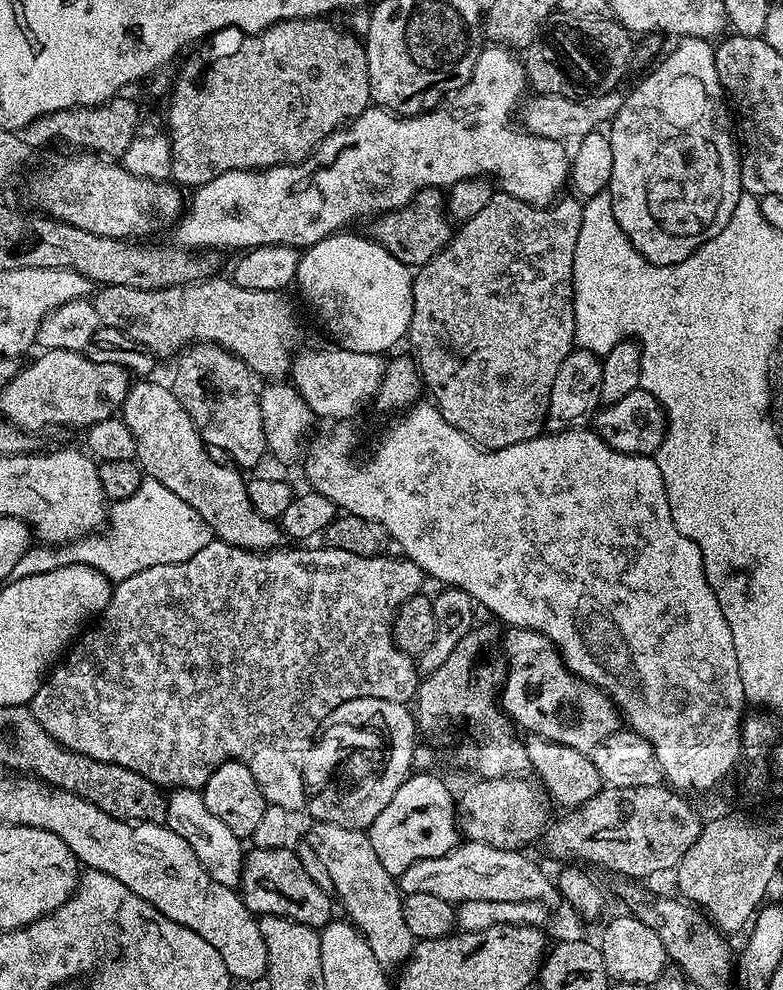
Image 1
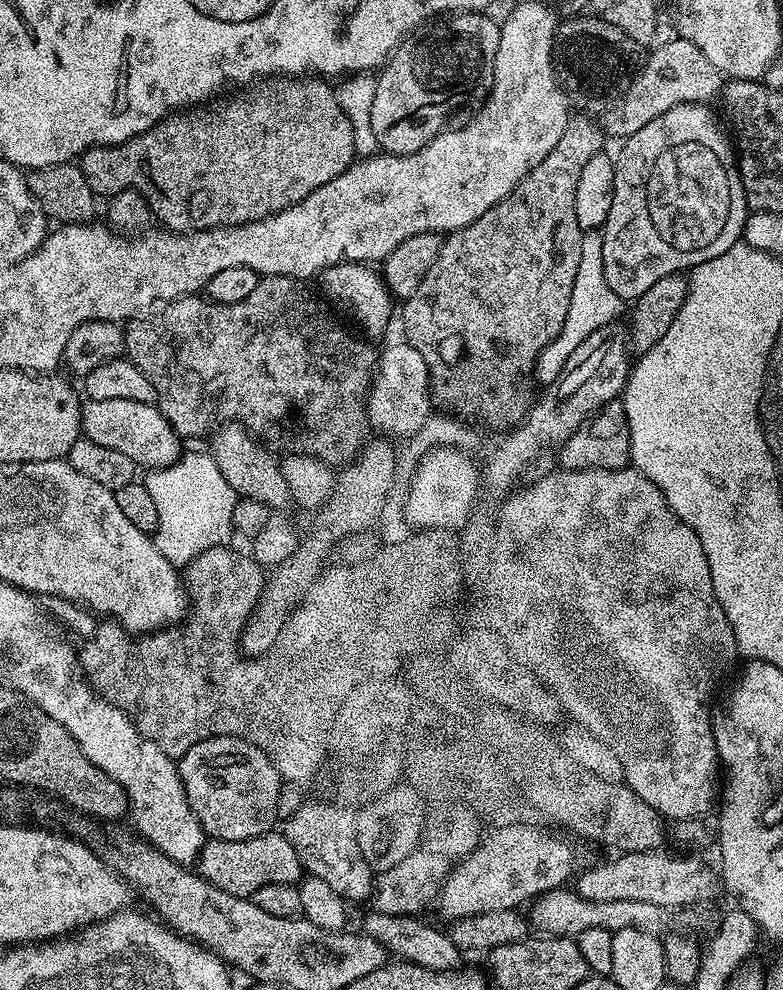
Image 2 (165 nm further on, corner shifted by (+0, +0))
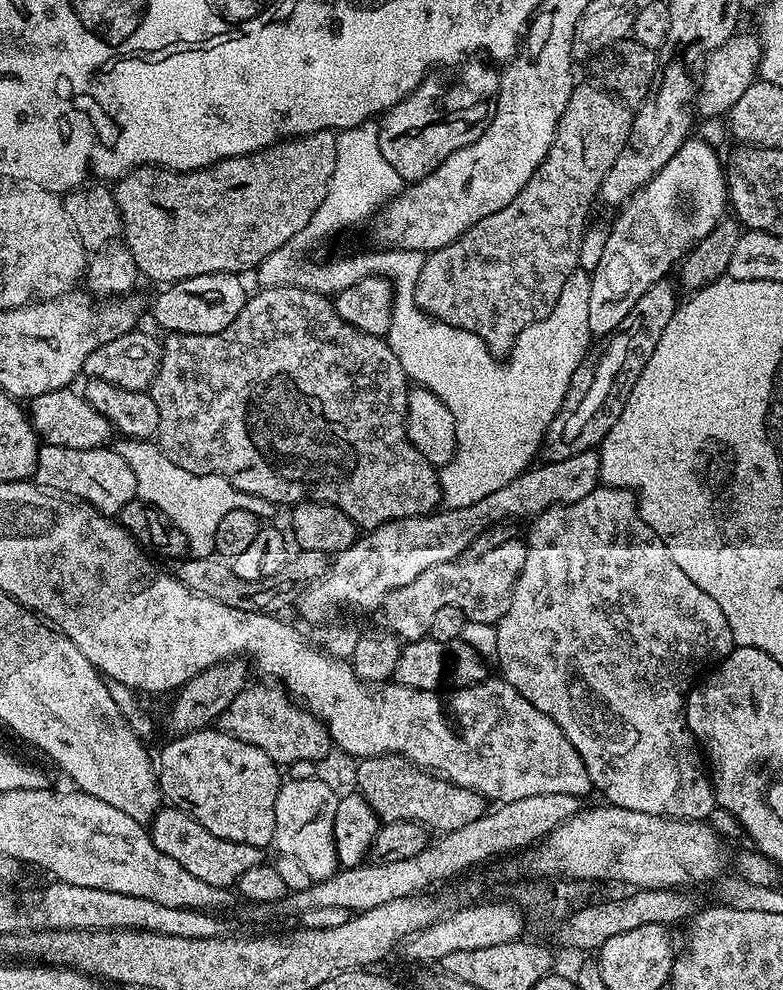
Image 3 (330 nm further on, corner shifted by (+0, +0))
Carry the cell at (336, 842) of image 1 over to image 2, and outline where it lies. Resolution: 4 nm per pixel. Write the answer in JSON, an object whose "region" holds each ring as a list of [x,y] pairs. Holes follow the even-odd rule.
{"region":[[[306,802],[286,822],[286,835],[290,846],[294,846],[305,869],[311,875],[334,886],[334,890],[338,890],[338,894],[345,901],[367,901],[374,891],[374,873],[366,858],[362,858],[362,850],[358,850],[356,812],[343,803],[335,803]]]}

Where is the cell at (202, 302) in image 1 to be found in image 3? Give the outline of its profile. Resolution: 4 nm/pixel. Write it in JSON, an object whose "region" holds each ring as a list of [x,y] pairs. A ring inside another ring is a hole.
{"region":[[[278,286],[277,288],[260,288],[256,293],[249,295],[244,301],[242,310],[238,314],[238,318],[234,318],[234,322],[230,322],[230,326],[226,326],[226,330],[222,330],[218,334],[182,334],[181,332],[173,332],[165,335],[162,340],[160,350],[160,365],[158,366],[158,374],[154,378],[150,395],[154,398],[154,406],[158,406],[158,430],[154,437],[155,443],[160,445],[160,449],[166,454],[166,458],[170,458],[170,462],[174,462],[174,466],[182,466],[182,470],[190,470],[190,474],[210,474],[211,476],[221,476],[226,478],[238,490],[242,490],[251,496],[262,498],[266,502],[270,502],[274,506],[280,504],[288,504],[287,506],[295,506],[304,503],[305,500],[317,500],[323,504],[334,506],[338,510],[342,510],[349,518],[356,523],[357,529],[371,530],[382,526],[386,522],[394,522],[402,518],[410,518],[411,516],[427,516],[429,512],[437,511],[440,499],[440,478],[437,469],[427,460],[422,458],[422,454],[411,442],[408,441],[408,431],[404,425],[404,419],[408,413],[408,393],[410,391],[410,381],[406,373],[402,370],[402,362],[398,362],[398,358],[394,358],[394,350],[390,350],[387,339],[382,336],[371,336],[362,330],[358,330],[354,326],[350,326],[350,322],[346,322],[336,312],[335,303],[329,297],[322,295],[320,292],[311,292],[305,288],[295,288],[294,286]]]}

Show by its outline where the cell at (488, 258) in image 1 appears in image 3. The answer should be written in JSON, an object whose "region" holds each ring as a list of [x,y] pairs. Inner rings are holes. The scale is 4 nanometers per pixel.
{"region":[[[577,83],[568,95],[566,110],[558,122],[556,140],[546,158],[534,170],[530,182],[518,190],[514,202],[506,202],[502,210],[486,214],[482,222],[474,222],[470,230],[454,242],[427,253],[416,283],[416,301],[422,311],[443,324],[458,326],[478,334],[497,358],[507,357],[514,342],[520,339],[526,326],[548,316],[561,303],[562,286],[580,264],[580,243],[586,231],[584,219],[597,203],[602,178],[614,166],[614,158],[622,154],[622,146],[630,138],[633,109],[626,107],[617,96],[610,95],[595,83]]]}

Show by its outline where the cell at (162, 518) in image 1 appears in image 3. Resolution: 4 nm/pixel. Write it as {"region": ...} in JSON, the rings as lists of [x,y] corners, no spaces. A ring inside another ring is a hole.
{"region":[[[120,438],[115,441],[114,451],[122,458],[126,458],[126,462],[134,470],[137,497],[146,501],[147,504],[153,504],[158,510],[162,510],[162,514],[166,514],[166,518],[170,518],[170,522],[174,522],[174,526],[178,526],[178,530],[182,530],[182,534],[186,534],[188,550],[193,557],[211,557],[216,552],[214,534],[218,530],[218,522],[222,522],[222,517],[225,514],[230,514],[230,510],[250,510],[250,514],[259,516],[261,521],[271,521],[268,519],[274,512],[273,504],[238,490],[229,480],[221,476],[190,474],[190,470],[182,470],[182,466],[174,466],[174,462],[170,462],[170,458],[166,458],[160,445],[155,442]]]}

